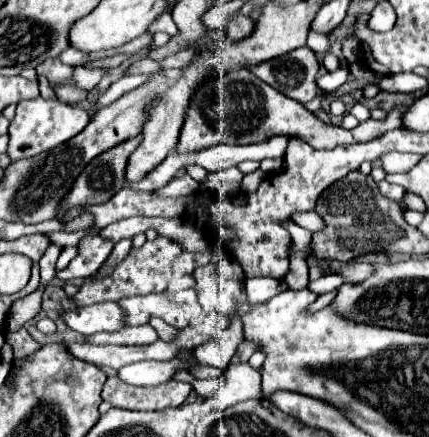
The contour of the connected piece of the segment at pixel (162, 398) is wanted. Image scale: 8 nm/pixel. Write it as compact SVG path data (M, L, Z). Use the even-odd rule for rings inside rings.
M113 376L107 378L101 396L115 408L119 406L125 410L163 410L167 406L181 406L189 392L191 386L177 380L161 386L131 386Z

